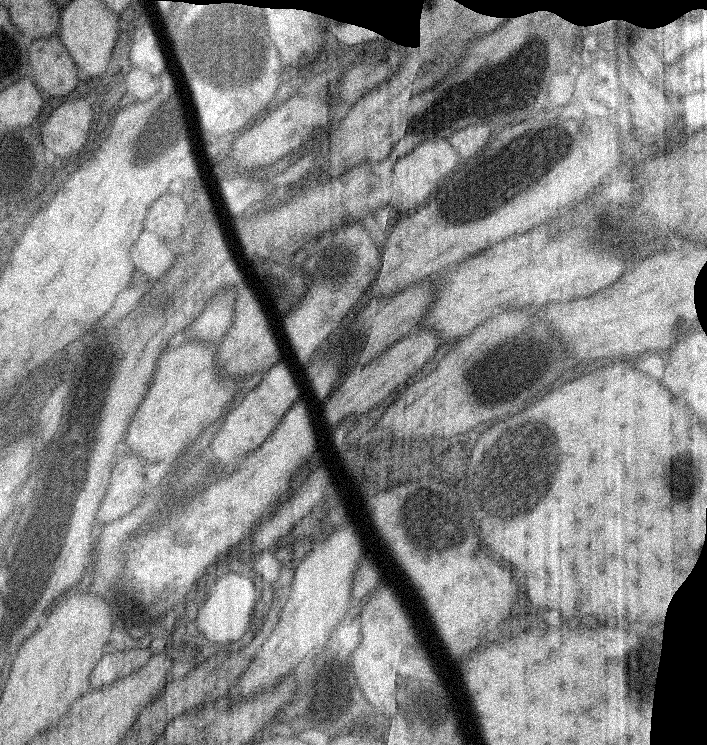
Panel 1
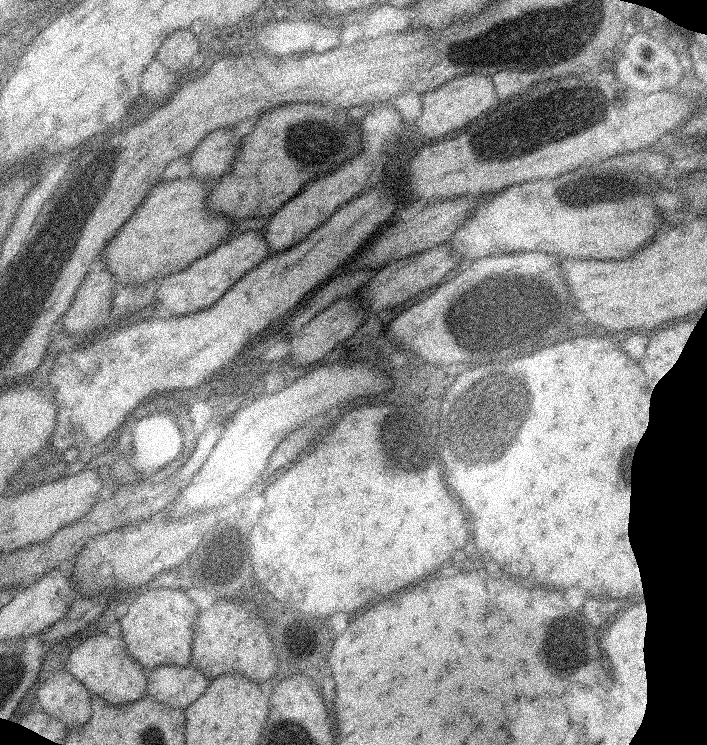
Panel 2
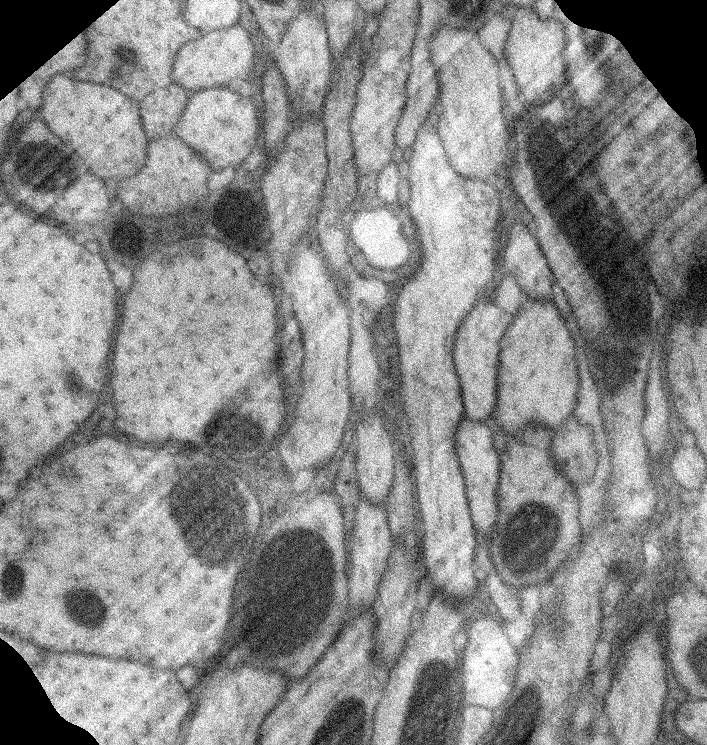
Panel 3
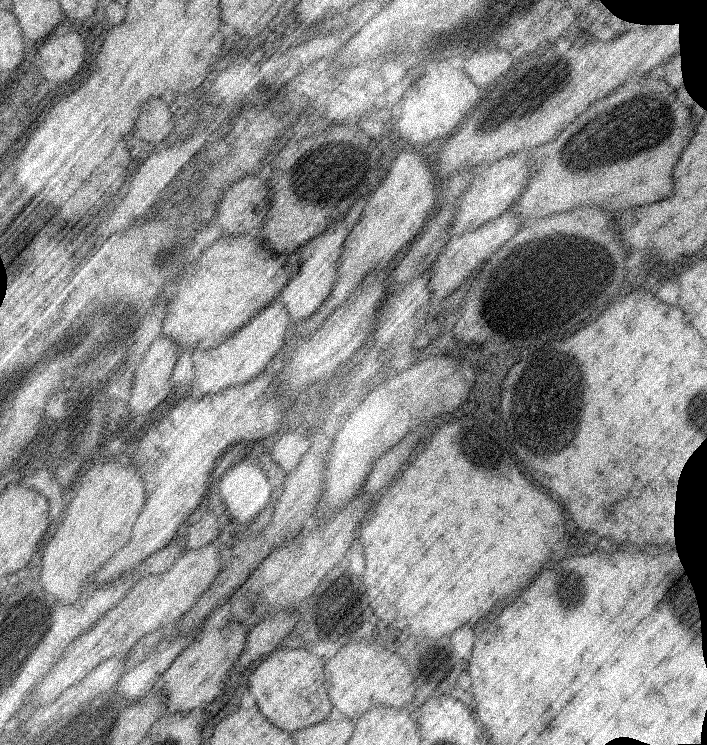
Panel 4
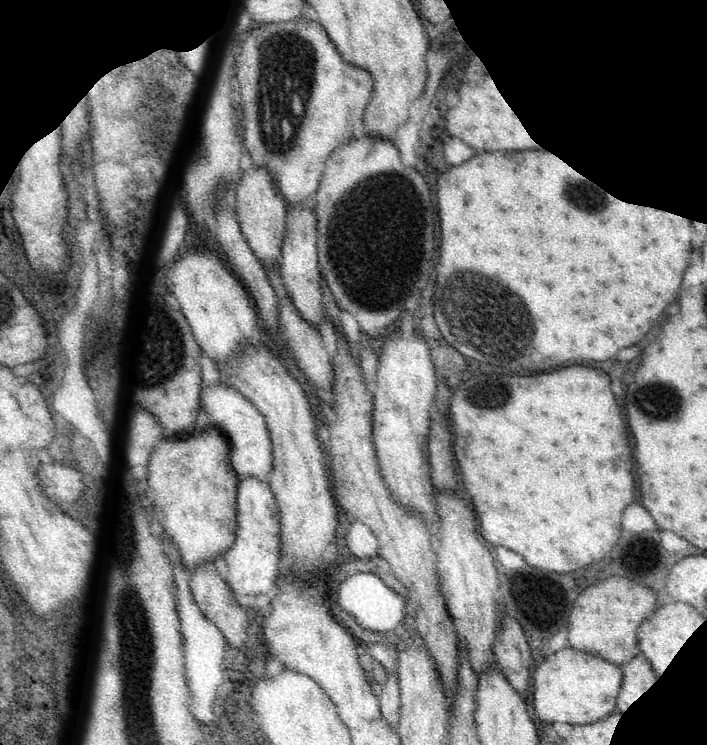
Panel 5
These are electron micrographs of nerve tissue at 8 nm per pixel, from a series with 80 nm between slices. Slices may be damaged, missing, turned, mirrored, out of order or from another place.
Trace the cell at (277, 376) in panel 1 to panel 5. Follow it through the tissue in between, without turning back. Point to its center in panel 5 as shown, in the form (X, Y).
(251, 565)

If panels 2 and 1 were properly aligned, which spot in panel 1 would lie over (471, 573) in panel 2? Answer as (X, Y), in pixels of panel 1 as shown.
(530, 631)

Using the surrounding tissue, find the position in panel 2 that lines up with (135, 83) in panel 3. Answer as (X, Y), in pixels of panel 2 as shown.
(168, 721)

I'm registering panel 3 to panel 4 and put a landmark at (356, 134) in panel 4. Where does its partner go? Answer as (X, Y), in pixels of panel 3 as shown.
(530, 590)

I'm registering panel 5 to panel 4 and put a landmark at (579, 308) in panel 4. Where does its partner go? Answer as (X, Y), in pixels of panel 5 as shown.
(422, 230)

